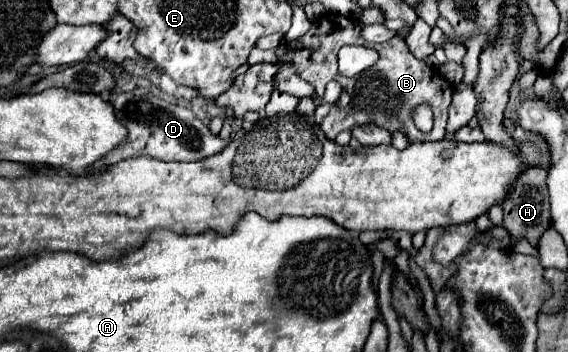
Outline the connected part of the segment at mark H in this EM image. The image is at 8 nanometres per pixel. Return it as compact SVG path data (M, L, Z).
M528 169L518 177L514 183L510 197L502 203L504 207L504 227L512 235L514 241L526 239L530 245L538 245L544 231L550 227L550 203L548 203L548 189L546 189L548 169Z

